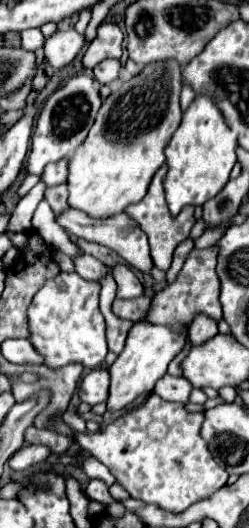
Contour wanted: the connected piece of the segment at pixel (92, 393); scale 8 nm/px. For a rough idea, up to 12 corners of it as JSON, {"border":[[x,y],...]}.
{"border":[[92,369],[78,387],[80,401],[102,403],[108,397],[108,369]]}

